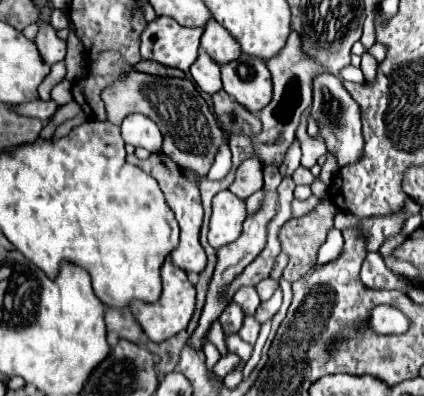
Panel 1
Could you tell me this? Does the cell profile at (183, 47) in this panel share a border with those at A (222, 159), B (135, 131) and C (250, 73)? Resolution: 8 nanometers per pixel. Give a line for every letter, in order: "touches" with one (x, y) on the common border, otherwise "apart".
A: apart
B: apart
C: apart

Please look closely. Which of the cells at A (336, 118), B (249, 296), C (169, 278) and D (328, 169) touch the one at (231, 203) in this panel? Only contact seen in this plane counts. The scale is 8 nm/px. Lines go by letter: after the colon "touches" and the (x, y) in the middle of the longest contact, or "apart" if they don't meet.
A: apart
B: apart
C: apart
D: apart

